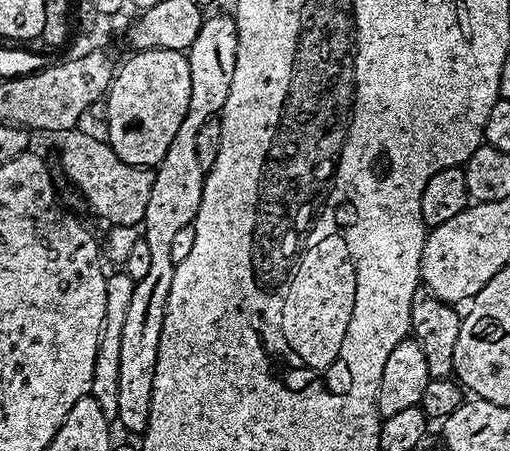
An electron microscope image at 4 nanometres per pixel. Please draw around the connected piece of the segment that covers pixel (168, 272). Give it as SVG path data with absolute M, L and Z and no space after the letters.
M234 16L211 17L204 20L197 39L186 50L191 72L191 98L189 111L169 143L169 151L159 160L153 179L153 191L149 195L149 207L141 222L141 237L149 243L150 266L145 279L135 282L133 299L126 312L121 332L121 357L118 364L117 425L131 433L147 432L149 411L153 403L153 379L157 371L157 351L161 347L161 331L165 327L165 311L169 303L169 287L173 287L175 264L172 258L173 239L181 227L192 224L199 210L205 171L197 163L197 130L205 119L222 114L225 99L229 99L229 87L233 87L233 71L237 67L237 27Z

